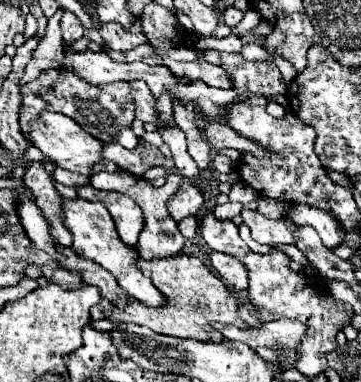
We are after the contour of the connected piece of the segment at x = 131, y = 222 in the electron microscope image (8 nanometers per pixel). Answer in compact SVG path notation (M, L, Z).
M90 184L78 188L78 196L84 200L90 200L90 202L94 202L94 200L102 202L108 208L108 212L118 228L120 240L124 244L128 244L130 248L134 248L134 244L138 242L138 234L142 232L142 224L144 224L142 210L136 206L134 200L130 200L128 196L122 196L118 192L96 190Z

